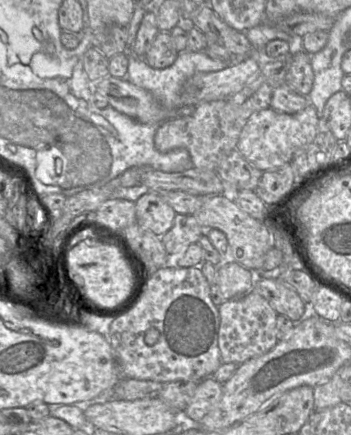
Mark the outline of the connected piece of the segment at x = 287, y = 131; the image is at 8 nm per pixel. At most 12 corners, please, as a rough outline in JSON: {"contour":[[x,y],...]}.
{"contour":[[312,104],[251,115],[237,149],[262,172],[290,163],[314,140]]}

